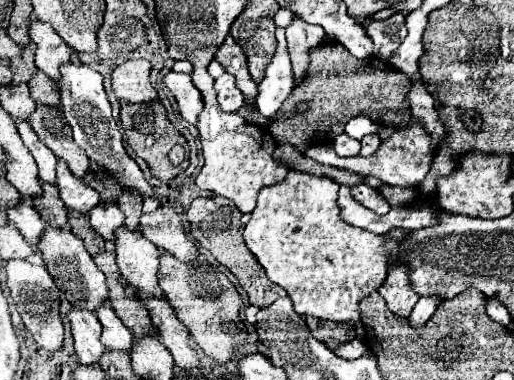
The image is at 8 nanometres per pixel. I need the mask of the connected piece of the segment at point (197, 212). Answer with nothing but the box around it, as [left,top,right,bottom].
[187,197,285,307]

